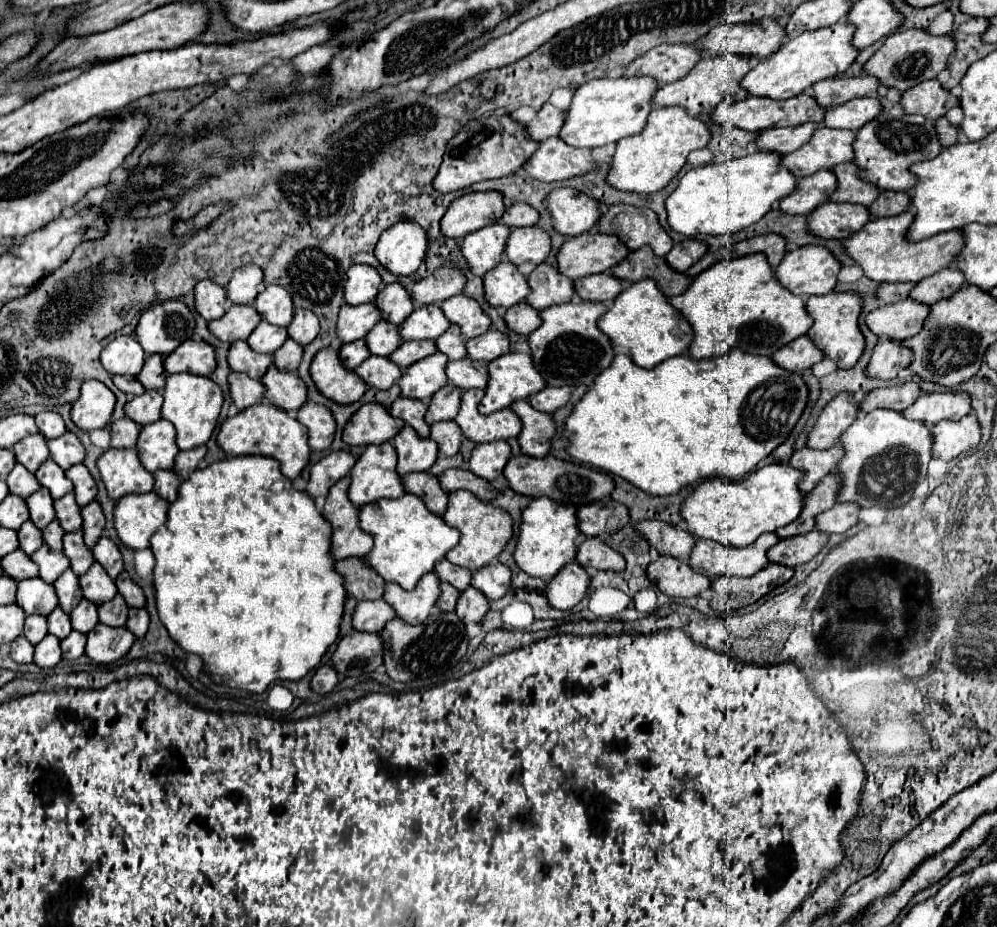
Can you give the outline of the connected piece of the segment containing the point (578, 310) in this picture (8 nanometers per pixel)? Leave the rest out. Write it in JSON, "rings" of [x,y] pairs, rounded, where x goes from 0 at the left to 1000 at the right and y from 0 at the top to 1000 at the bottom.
{"rings":[[[575,323],[559,331],[549,331],[541,338],[543,351],[531,361],[535,394],[543,400],[549,417],[593,415],[595,409],[611,396],[617,381],[609,361],[599,355],[599,344],[609,335],[607,327]]]}

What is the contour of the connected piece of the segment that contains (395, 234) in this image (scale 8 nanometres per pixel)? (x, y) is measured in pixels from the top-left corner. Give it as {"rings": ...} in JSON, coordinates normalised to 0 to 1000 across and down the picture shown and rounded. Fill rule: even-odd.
{"rings":[[[402,238],[380,256],[376,277],[390,294],[398,299],[408,299],[422,286],[426,269],[428,269],[426,249],[418,241]]]}

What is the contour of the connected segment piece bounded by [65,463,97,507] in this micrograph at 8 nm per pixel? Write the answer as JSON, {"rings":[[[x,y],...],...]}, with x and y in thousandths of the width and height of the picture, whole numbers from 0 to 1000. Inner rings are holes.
{"rings":[[[81,499],[73,502],[71,506],[65,508],[65,512],[73,521],[73,532],[75,532],[79,547],[85,547],[87,543],[91,543],[95,538],[97,525],[95,525],[95,519],[93,519],[93,515],[85,502],[81,502]]]}

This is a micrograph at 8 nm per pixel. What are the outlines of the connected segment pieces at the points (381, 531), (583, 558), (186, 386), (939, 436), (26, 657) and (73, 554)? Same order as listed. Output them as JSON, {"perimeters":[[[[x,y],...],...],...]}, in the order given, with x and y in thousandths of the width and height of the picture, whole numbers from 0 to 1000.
{"perimeters":[[[[416,534],[380,538],[378,543],[364,545],[360,551],[360,569],[374,579],[374,592],[364,601],[366,609],[388,629],[398,629],[406,638],[412,638],[426,618],[434,616],[434,609],[460,584],[460,573],[450,569],[444,558],[428,551],[426,543]]],[[[591,579],[585,581],[583,588],[579,590],[579,601],[577,601],[583,612],[593,612],[599,616],[625,616],[627,614],[627,603],[623,597],[607,588],[601,579]]],[[[178,402],[178,405],[168,405],[165,409],[165,420],[163,420],[163,439],[161,439],[161,450],[172,454],[178,463],[178,482],[182,487],[206,480],[218,458],[218,450],[222,446],[224,437],[224,424],[216,411],[210,407],[200,407],[200,405],[188,405],[188,402]]],[[[976,446],[968,448],[964,454],[944,454],[936,461],[934,493],[956,497],[964,489],[978,484],[982,474],[984,474],[984,463]]],[[[21,685],[11,694],[11,711],[15,715],[31,715],[33,713],[33,696]]],[[[81,573],[65,575],[65,581],[63,581],[63,599],[69,603],[69,612],[79,622],[85,620],[85,616],[93,609],[91,592],[85,590],[83,575]]]]}

